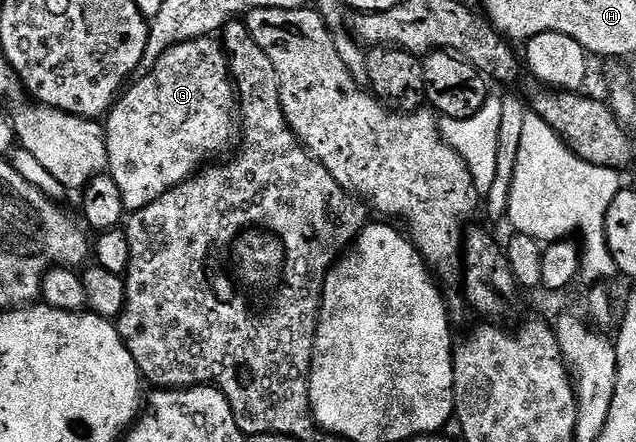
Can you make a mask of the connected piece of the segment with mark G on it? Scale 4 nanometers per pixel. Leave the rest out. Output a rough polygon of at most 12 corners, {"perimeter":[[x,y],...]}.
{"perimeter":[[217,38],[168,49],[104,119],[127,212],[236,135]]}

